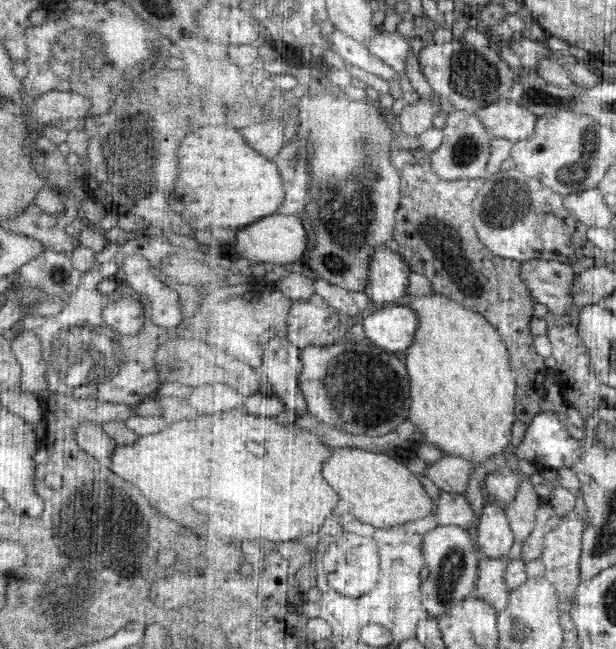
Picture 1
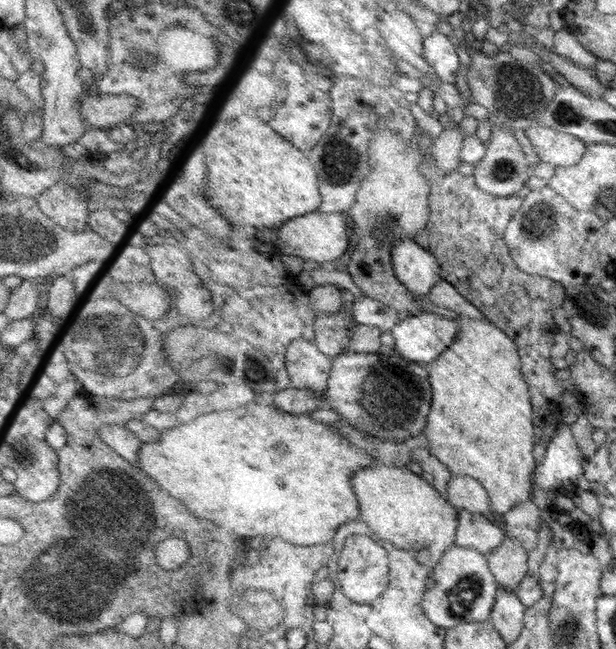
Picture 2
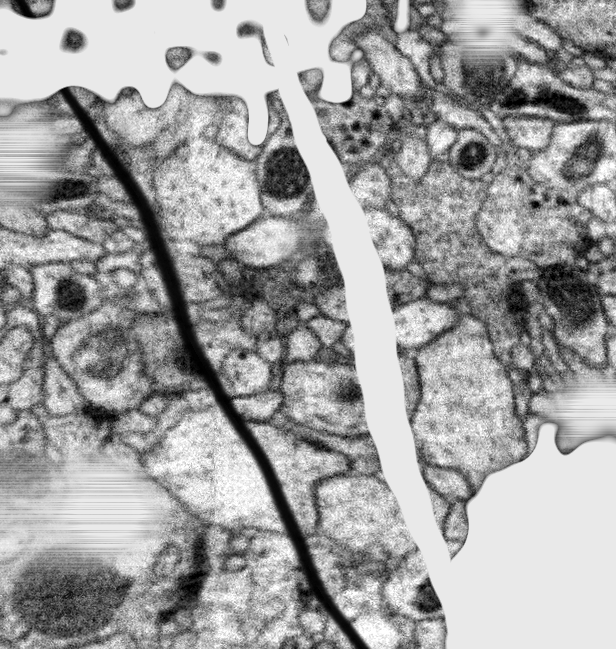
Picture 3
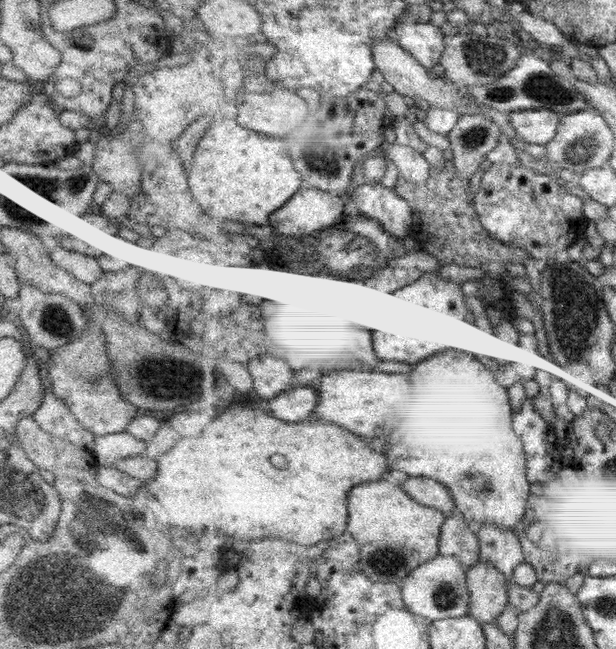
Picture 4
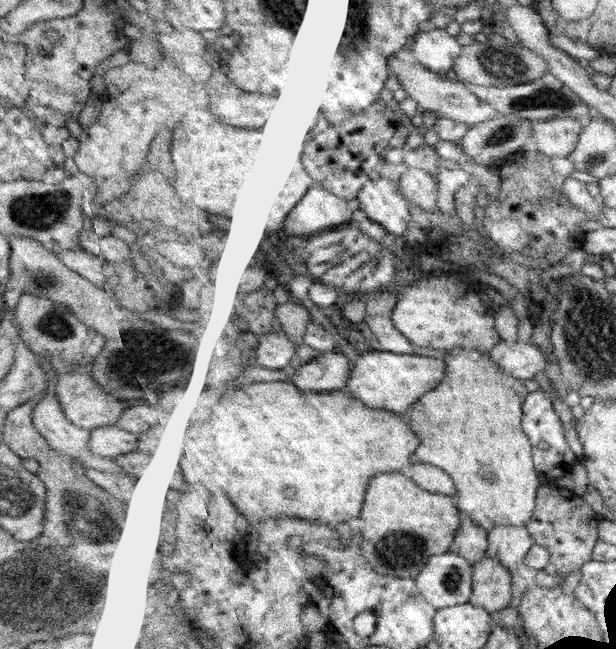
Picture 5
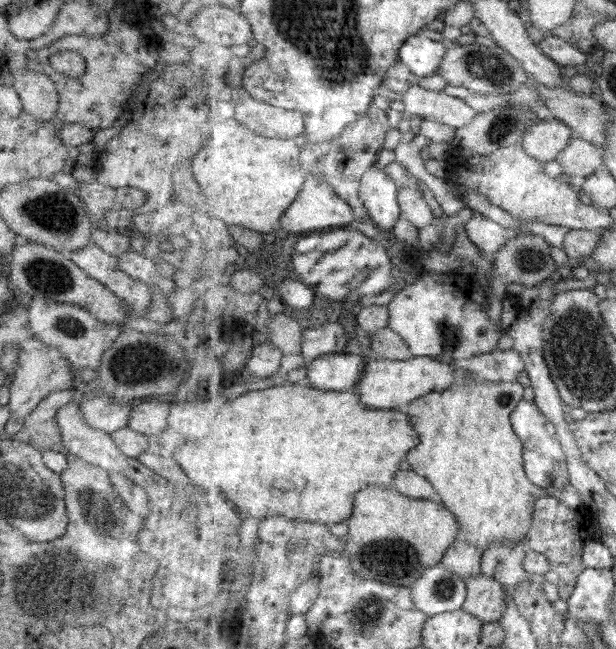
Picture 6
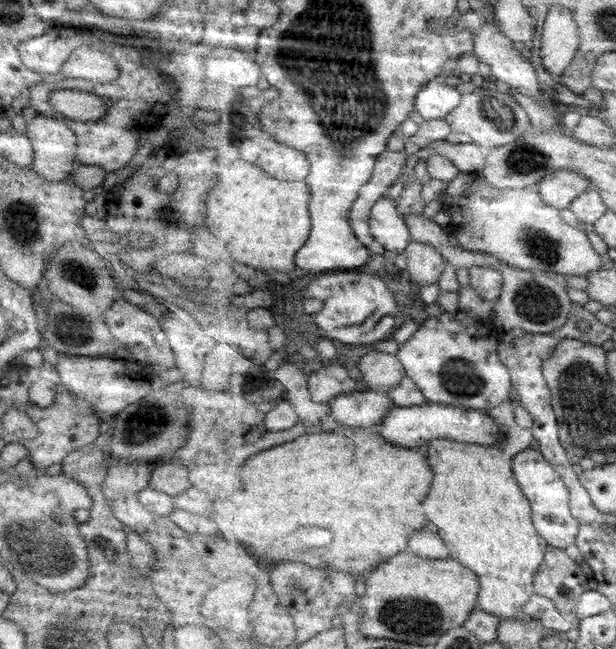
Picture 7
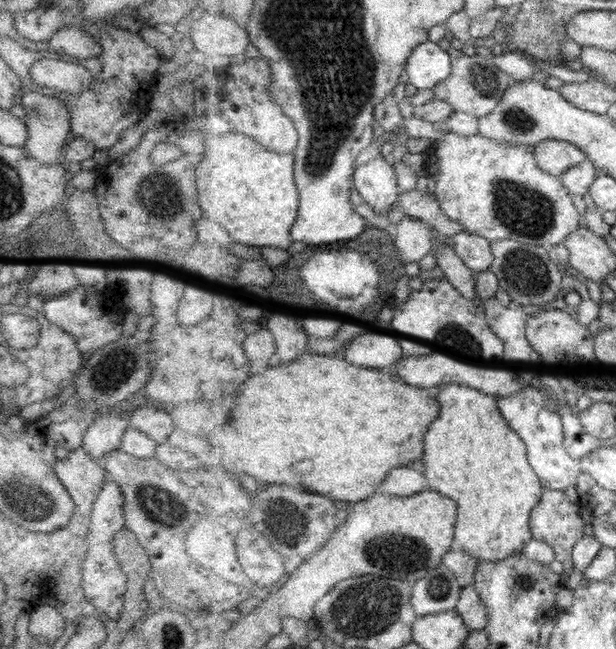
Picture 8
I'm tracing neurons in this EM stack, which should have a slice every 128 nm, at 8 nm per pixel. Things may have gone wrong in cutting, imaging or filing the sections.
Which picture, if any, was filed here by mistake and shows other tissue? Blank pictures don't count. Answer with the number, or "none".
none

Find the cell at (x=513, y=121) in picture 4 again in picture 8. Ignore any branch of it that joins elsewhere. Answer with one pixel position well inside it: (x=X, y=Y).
(x=556, y=157)

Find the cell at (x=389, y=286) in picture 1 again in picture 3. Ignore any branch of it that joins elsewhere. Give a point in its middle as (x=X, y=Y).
(x=392, y=243)

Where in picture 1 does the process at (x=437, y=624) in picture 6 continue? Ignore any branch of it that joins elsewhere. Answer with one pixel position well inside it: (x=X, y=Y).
(x=471, y=628)

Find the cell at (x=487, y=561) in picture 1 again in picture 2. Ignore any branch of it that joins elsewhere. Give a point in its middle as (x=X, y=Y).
(x=509, y=616)

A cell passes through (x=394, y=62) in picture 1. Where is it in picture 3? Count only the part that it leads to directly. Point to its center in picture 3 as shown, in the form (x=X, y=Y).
(x=410, y=43)

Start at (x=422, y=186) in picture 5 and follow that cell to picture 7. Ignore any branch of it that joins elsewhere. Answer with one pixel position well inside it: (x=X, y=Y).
(x=426, y=265)

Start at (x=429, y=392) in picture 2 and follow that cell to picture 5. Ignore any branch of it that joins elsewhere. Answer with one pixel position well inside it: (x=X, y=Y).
(x=385, y=381)

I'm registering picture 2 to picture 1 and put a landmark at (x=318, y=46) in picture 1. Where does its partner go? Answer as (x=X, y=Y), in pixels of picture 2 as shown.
(x=358, y=49)

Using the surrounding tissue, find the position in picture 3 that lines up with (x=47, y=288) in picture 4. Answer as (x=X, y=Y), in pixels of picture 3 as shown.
(x=61, y=273)

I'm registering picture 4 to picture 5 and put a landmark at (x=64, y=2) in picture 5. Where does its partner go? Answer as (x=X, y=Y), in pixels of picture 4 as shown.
(x=98, y=7)

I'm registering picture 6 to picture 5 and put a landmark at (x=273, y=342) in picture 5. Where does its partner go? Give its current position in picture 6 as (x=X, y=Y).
(x=269, y=348)

